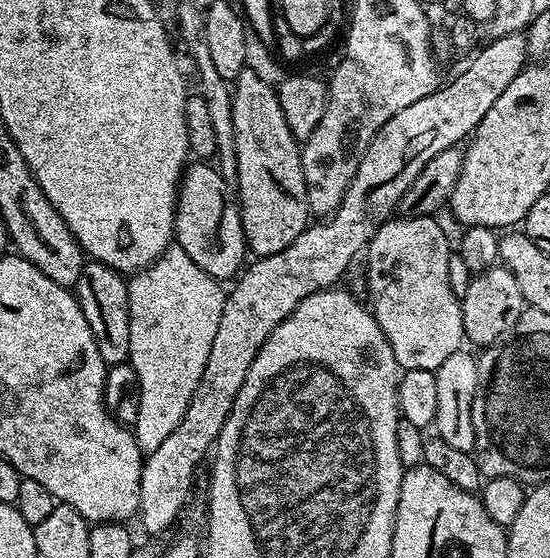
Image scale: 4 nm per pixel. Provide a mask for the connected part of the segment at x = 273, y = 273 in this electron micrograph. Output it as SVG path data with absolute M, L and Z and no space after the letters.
M522 32L510 33L504 37L488 40L486 43L488 45L485 47L483 45L448 85L440 84L429 95L425 95L425 99L417 99L417 103L405 107L405 111L397 111L397 115L393 115L393 119L389 119L389 123L385 123L385 127L377 131L357 167L357 175L353 175L349 191L345 191L345 199L341 199L334 213L326 219L316 220L319 221L316 225L315 222L308 224L307 229L301 231L301 235L297 235L297 239L293 239L289 247L285 247L285 251L277 251L277 255L252 260L252 265L250 262L238 274L234 282L236 285L229 289L223 298L221 323L217 327L216 337L213 338L213 351L209 351L201 383L197 383L197 391L193 391L193 399L189 399L189 407L181 423L173 427L169 439L165 439L165 443L161 443L157 451L146 454L143 462L137 521L143 524L145 532L163 533L171 524L174 526L180 520L181 514L192 500L191 484L195 481L195 472L203 460L204 462L208 460L215 442L219 440L221 427L225 427L225 419L229 411L233 411L237 391L241 391L241 383L245 383L245 375L249 375L249 367L253 367L253 359L257 351L261 351L269 335L273 335L275 328L302 301L309 299L309 295L338 286L342 282L339 280L342 279L343 272L350 267L351 260L366 250L373 235L377 235L380 227L386 221L390 221L398 210L401 195L405 195L413 179L421 175L421 167L425 167L425 163L429 163L433 155L441 155L441 151L454 149L460 143L466 142L481 123L481 119L485 119L485 111L493 107L493 102L501 96L505 87L509 87L509 83L513 83L513 79L517 79L519 72L528 64L529 41Z

